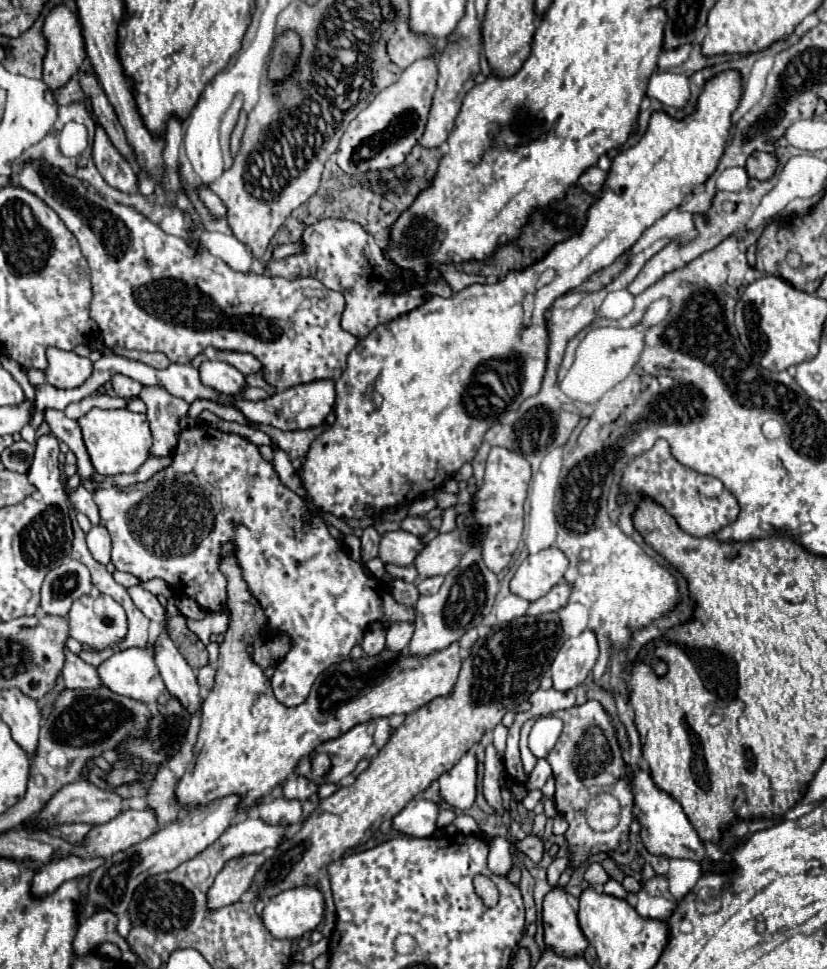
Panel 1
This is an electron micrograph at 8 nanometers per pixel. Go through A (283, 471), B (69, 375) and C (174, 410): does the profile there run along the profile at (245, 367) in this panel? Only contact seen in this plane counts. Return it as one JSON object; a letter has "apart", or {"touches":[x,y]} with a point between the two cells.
{"A":"apart","B":"apart","C":"apart"}

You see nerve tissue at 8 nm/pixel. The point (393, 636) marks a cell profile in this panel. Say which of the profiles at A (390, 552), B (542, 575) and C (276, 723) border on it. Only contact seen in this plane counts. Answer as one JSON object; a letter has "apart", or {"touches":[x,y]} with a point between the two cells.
{"A":"apart","B":"apart","C":{"touches":[395,651]}}

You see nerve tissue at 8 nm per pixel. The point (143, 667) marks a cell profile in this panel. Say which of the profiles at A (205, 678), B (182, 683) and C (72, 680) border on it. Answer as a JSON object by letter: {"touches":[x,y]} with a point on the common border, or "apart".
{"A":"apart","B":{"touches":[158,670]},"C":{"touches":[99,677]}}

